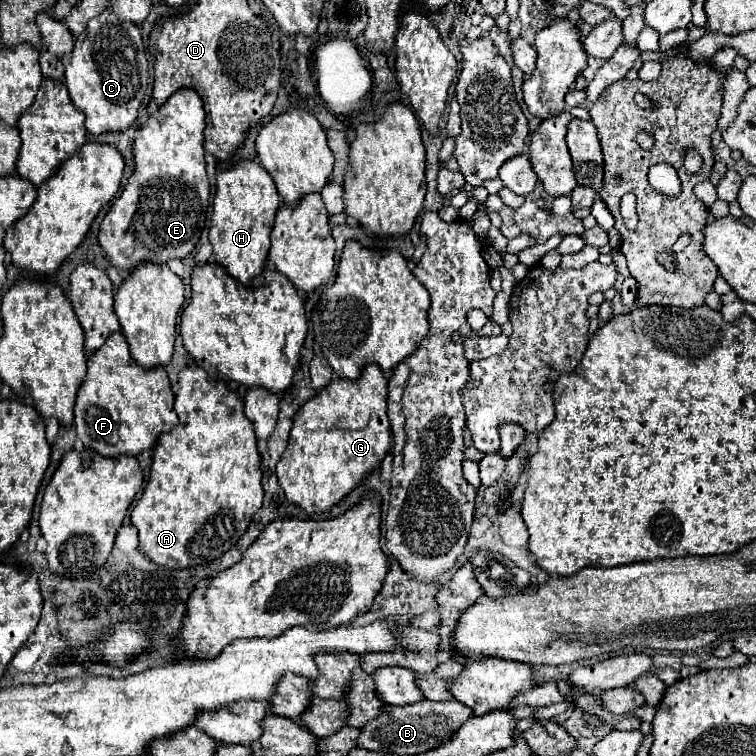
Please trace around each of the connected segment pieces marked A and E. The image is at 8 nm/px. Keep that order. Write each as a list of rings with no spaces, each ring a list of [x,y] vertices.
[[[188,366],[178,374],[176,414],[178,426],[170,432],[162,432],[154,446],[150,478],[142,492],[142,498],[132,510],[132,524],[140,534],[142,552],[156,564],[168,568],[190,568],[208,564],[230,550],[238,538],[246,532],[252,516],[260,510],[262,470],[260,454],[256,450],[256,436],[250,420],[244,416],[242,398],[232,392],[226,382],[214,380],[202,366]]]
[[[184,88],[174,92],[160,108],[154,112],[148,122],[136,130],[134,134],[134,174],[128,178],[126,188],[122,194],[112,202],[110,210],[106,212],[104,220],[100,222],[98,242],[106,250],[106,256],[116,268],[130,270],[134,264],[142,260],[150,260],[156,264],[164,264],[170,258],[186,258],[200,234],[204,230],[206,212],[208,212],[208,198],[210,198],[210,184],[206,176],[206,162],[204,162],[204,102],[192,88]]]

